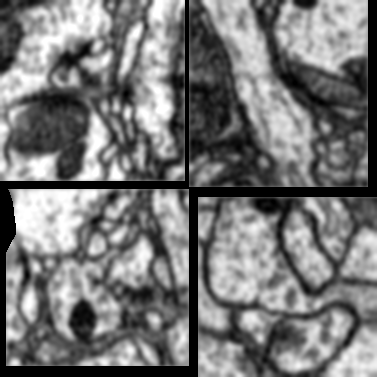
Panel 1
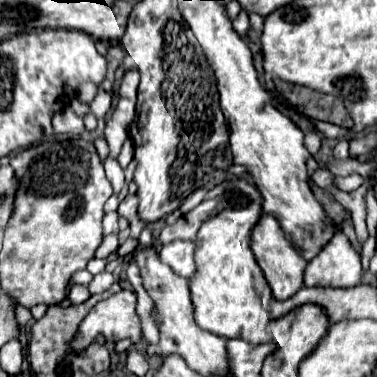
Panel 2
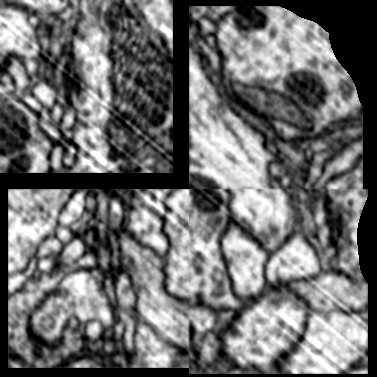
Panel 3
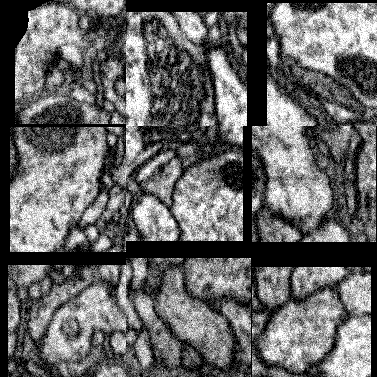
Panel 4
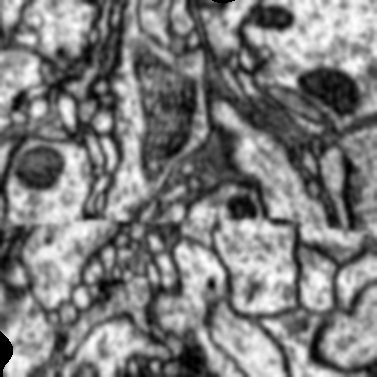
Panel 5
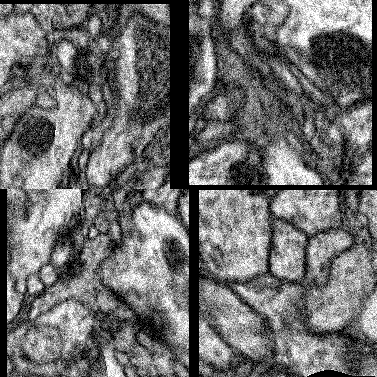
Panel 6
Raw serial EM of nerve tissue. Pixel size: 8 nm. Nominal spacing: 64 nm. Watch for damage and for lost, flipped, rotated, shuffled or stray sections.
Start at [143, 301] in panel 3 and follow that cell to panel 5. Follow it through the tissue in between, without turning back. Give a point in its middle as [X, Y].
[255, 355]

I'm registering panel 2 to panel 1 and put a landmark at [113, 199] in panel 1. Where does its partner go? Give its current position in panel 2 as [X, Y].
[95, 254]

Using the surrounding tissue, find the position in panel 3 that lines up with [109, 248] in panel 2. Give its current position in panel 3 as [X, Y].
[76, 210]

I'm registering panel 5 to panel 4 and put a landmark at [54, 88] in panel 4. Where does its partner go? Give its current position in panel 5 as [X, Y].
[26, 130]

